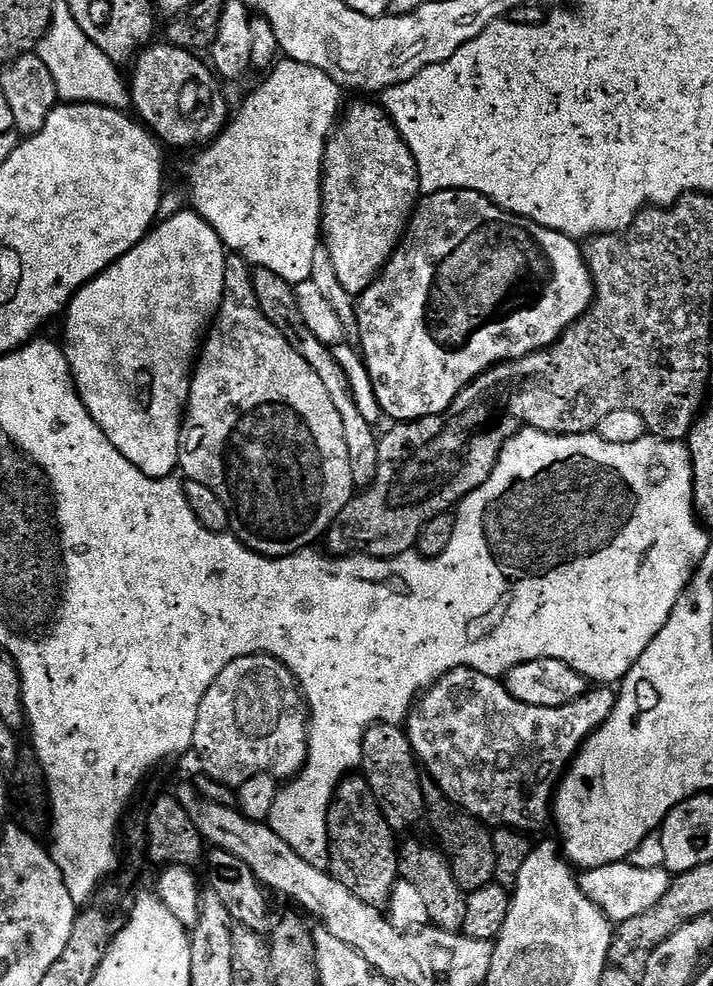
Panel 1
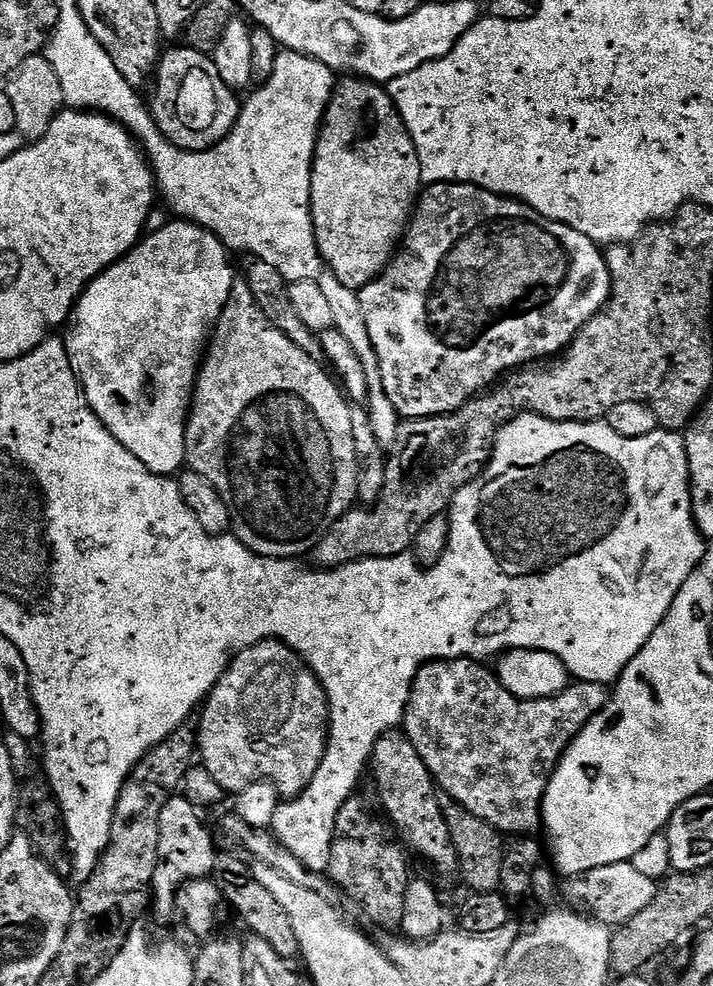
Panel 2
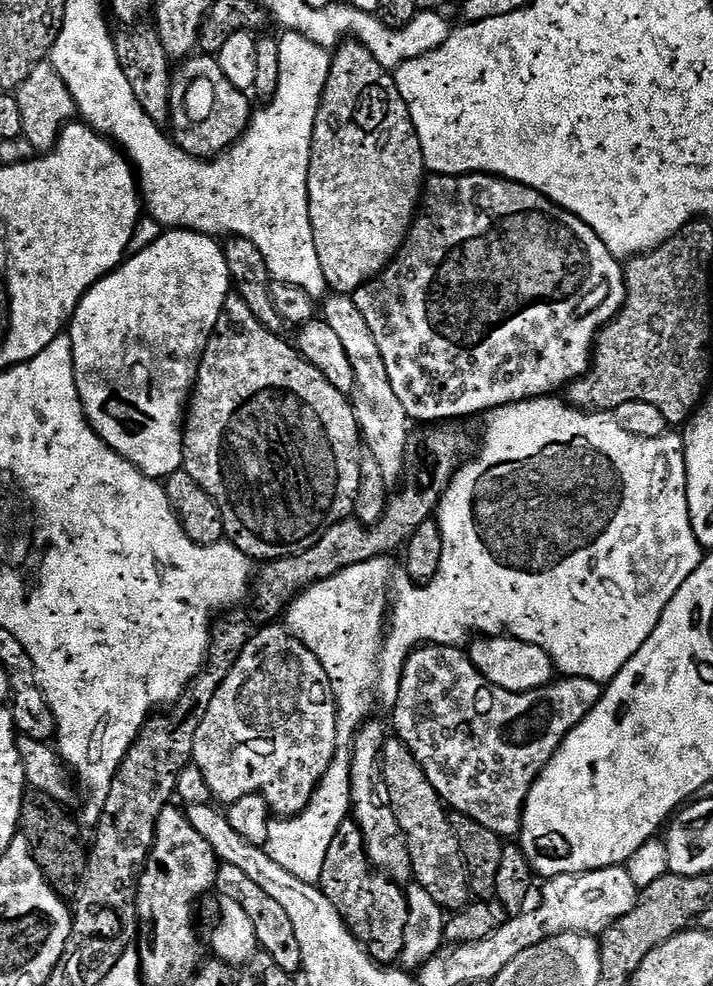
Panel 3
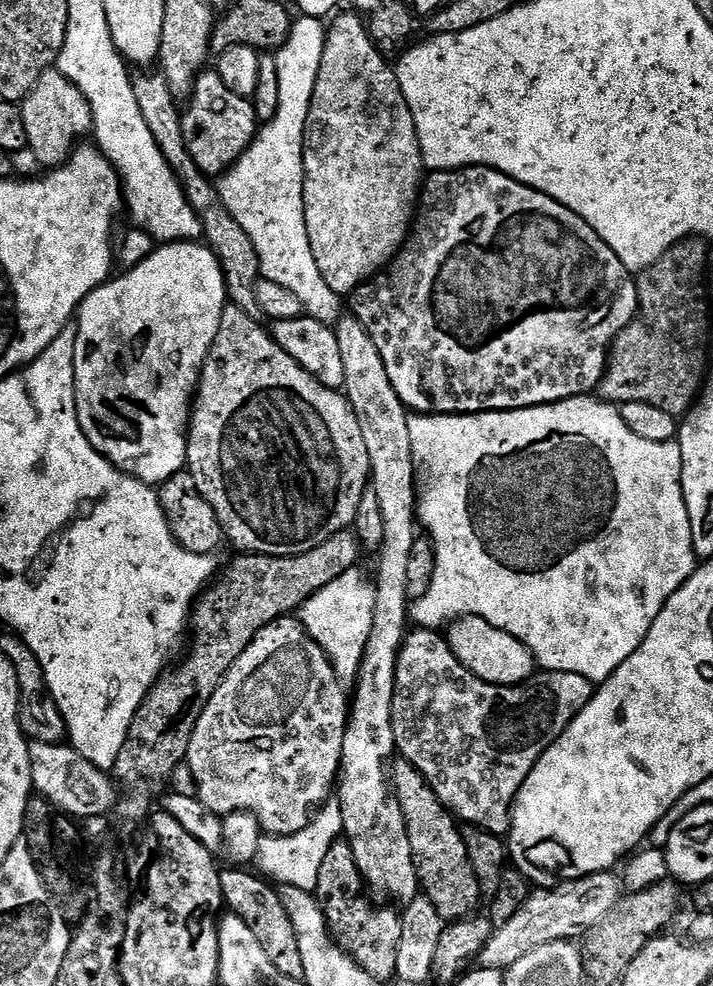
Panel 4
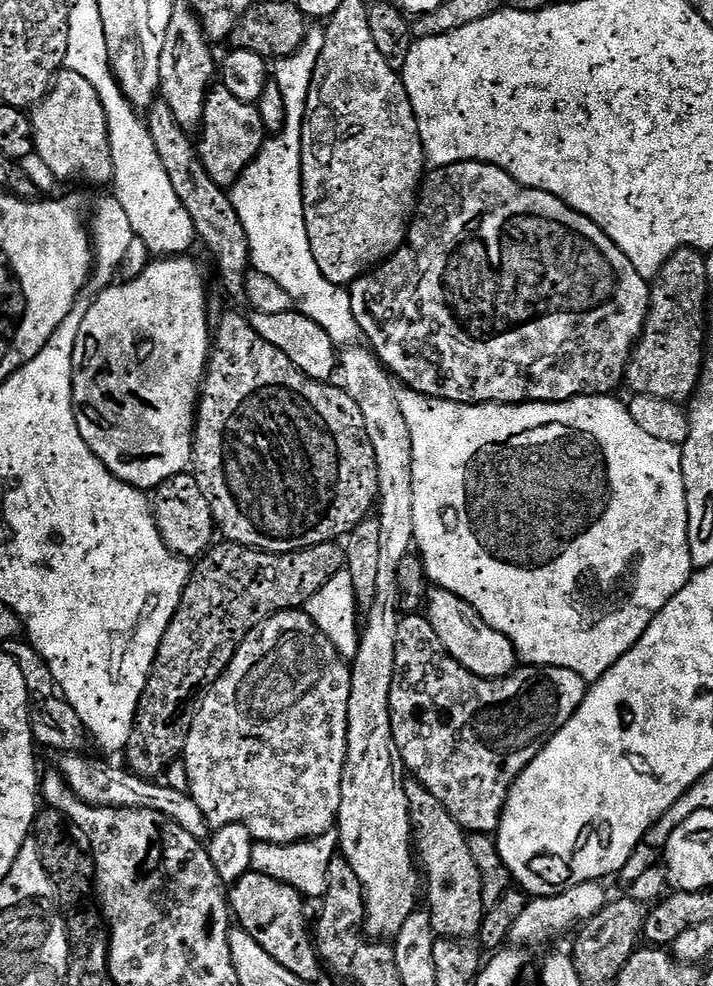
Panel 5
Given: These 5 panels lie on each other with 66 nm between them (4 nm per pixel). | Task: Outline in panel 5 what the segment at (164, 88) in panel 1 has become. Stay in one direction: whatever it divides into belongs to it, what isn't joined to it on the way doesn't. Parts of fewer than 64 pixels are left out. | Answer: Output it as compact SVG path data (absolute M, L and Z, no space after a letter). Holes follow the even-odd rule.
M213 87L204 103L202 122L198 129L198 151L202 166L206 166L206 174L210 174L210 178L214 178L220 188L231 190L235 186L240 175L251 166L262 150L265 139L259 107L242 102L242 98L234 98L234 94L230 94L226 87Z

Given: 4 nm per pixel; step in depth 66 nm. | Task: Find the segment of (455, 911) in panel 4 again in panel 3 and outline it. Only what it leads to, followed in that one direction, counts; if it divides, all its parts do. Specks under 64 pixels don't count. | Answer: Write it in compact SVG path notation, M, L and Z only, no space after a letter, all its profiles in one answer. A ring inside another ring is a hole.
M385 739L380 755L380 779L387 802L394 810L394 818L398 818L404 831L406 846L410 850L412 880L424 888L441 908L463 908L470 900L468 871L452 829L449 809L434 786L430 786L430 778L426 778L422 766L418 766L418 758L410 754L401 740Z

